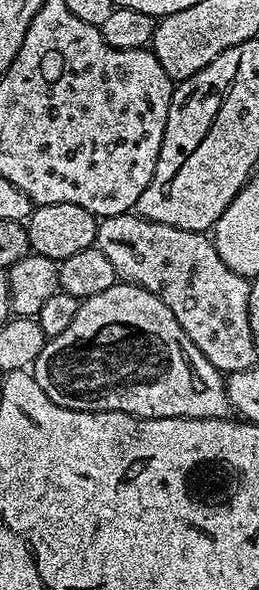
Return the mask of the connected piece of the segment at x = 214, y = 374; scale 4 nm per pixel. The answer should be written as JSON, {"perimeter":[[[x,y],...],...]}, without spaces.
{"perimeter":[[[118,281],[110,289],[106,289],[106,293],[98,293],[98,297],[83,300],[74,321],[70,321],[70,326],[65,331],[51,336],[45,342],[42,353],[38,353],[30,370],[32,376],[38,381],[38,385],[42,385],[42,393],[46,393],[46,397],[50,397],[50,401],[54,401],[54,405],[71,411],[117,411],[135,415],[138,419],[165,419],[166,417],[227,419],[230,415],[225,376],[214,365],[210,365],[210,361],[206,361],[202,349],[198,349],[198,345],[194,345],[194,341],[190,341],[190,337],[186,337],[182,325],[178,325],[178,321],[174,321],[174,313],[170,313],[170,309],[166,309],[166,305],[162,305],[160,298],[132,283]]]}

